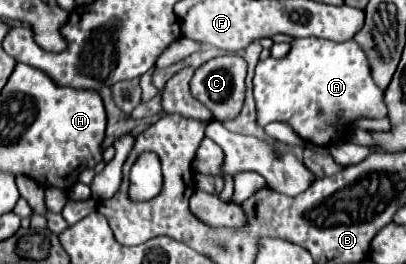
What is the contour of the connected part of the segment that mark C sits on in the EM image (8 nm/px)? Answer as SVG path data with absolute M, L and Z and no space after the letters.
M236 54L216 56L194 72L190 90L192 90L194 98L198 98L214 114L216 120L230 120L240 112L240 108L244 104L244 90L246 90L244 78L246 78L246 60L244 58L240 58Z

